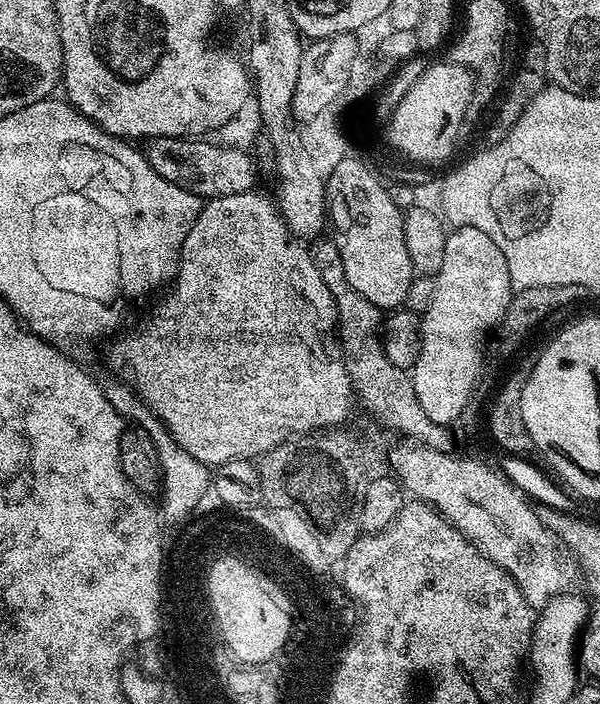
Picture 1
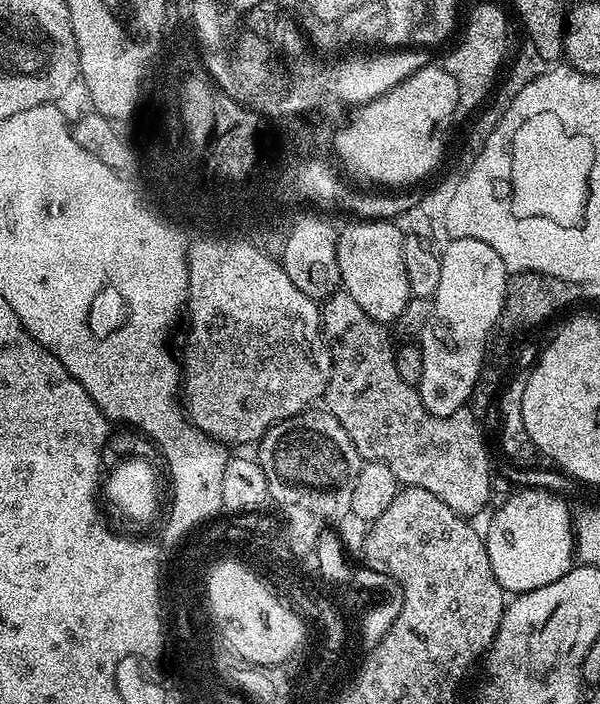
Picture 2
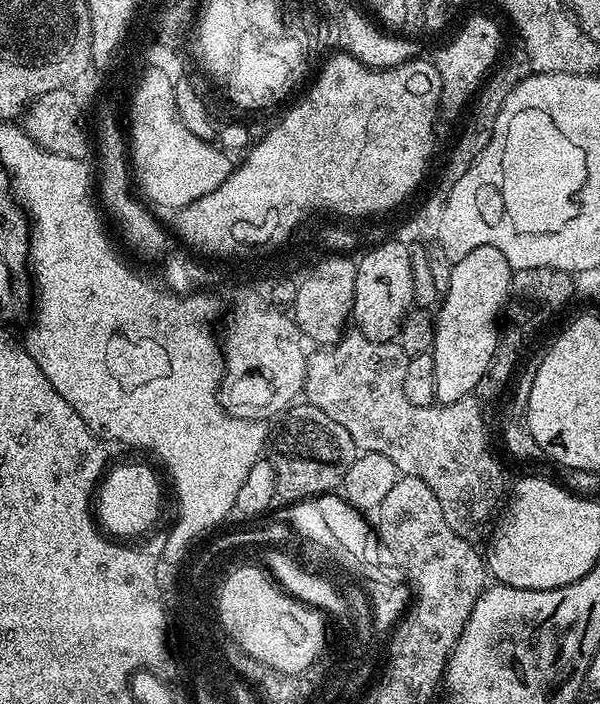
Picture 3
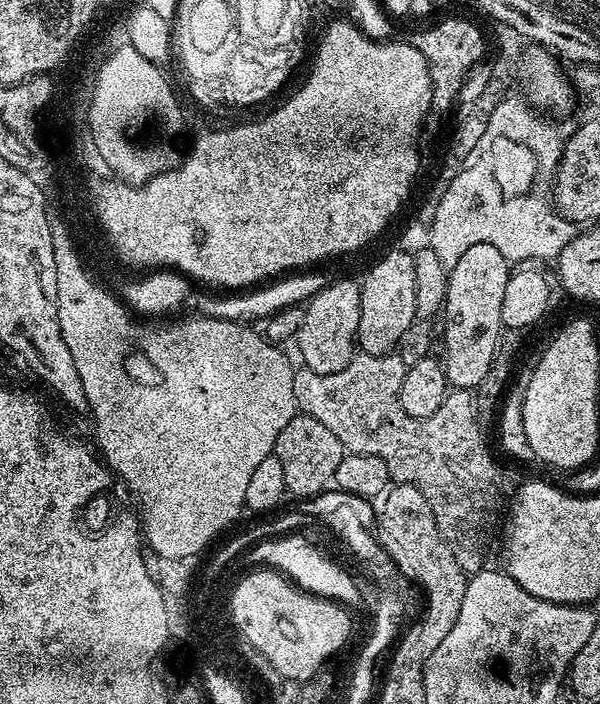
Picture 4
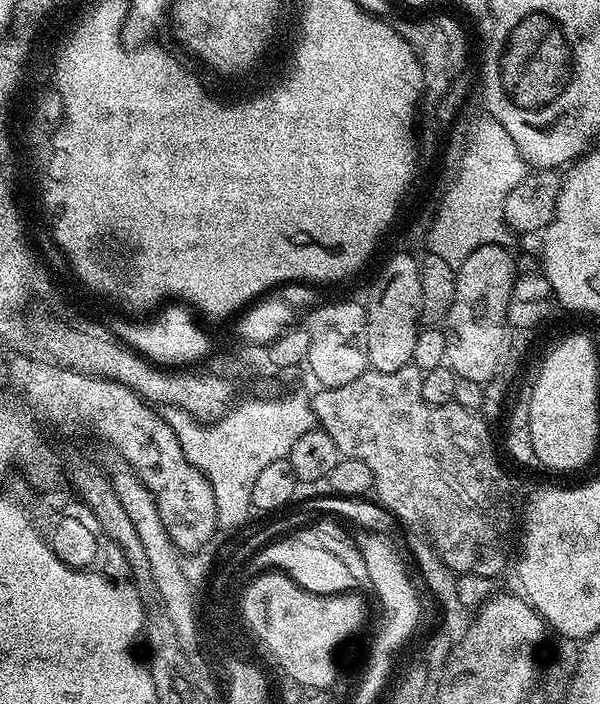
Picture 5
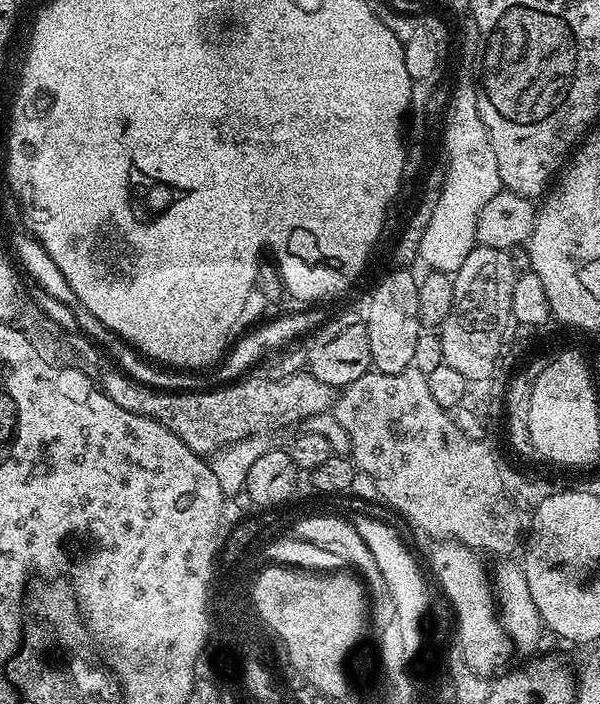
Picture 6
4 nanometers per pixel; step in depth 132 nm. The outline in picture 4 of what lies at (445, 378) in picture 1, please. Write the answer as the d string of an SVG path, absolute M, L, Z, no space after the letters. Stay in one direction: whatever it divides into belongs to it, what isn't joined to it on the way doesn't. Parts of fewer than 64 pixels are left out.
M479 244L478 246L470 246L470 250L466 250L466 254L462 254L462 258L458 258L458 262L448 274L448 293L444 299L444 310L442 313L442 321L444 320L444 356L442 355L442 363L444 365L444 373L448 376L448 383L456 390L475 390L483 383L486 372L490 370L488 356L492 356L492 340L496 340L496 331L498 330L498 320L502 318L502 294L506 294L506 282L510 275L510 262L506 258L502 258L502 254L498 254L498 250L494 250L494 246L486 246Z

